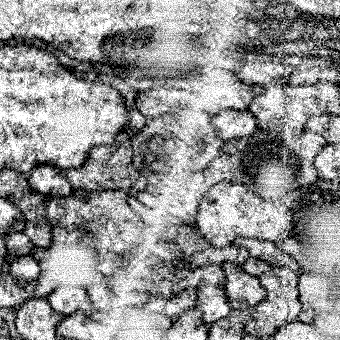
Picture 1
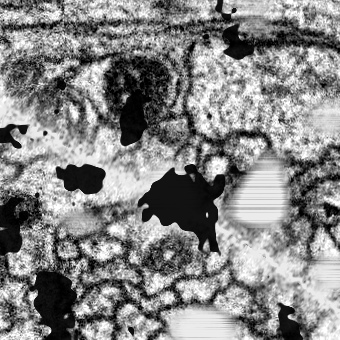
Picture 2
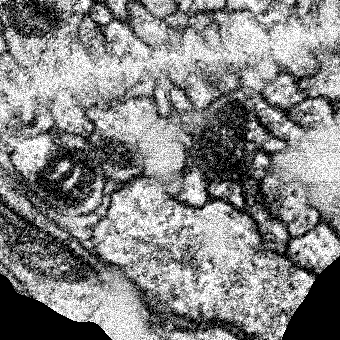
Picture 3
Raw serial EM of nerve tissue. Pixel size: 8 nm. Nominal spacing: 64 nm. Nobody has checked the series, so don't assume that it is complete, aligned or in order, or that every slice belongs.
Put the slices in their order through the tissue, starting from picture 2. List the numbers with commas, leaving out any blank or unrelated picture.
2, 3, 1

